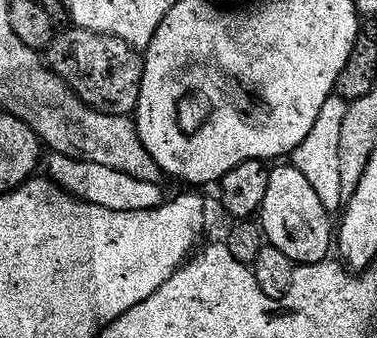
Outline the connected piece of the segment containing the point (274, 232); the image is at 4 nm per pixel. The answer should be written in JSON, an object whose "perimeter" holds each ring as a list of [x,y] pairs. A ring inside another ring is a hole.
{"perimeter":[[[296,164],[278,165],[281,166],[269,174],[267,199],[263,199],[259,214],[259,224],[265,233],[266,242],[283,251],[283,255],[287,255],[294,266],[314,265],[324,261],[335,245],[335,225],[329,222],[330,210],[325,208],[319,195],[315,195],[315,187],[311,187],[307,175],[303,175]]]}

